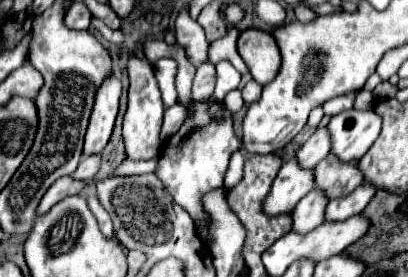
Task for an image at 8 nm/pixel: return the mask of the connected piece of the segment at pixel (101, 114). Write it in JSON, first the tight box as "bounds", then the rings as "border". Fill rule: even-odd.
{"bounds":[84,76,122,156],"border":[[[110,76],[108,84],[102,84],[100,92],[96,92],[96,104],[86,130],[84,156],[100,154],[106,148],[118,116],[120,96],[122,96],[122,84],[116,76]]]}

